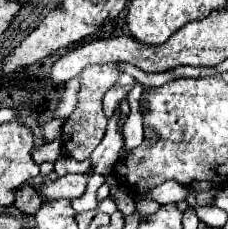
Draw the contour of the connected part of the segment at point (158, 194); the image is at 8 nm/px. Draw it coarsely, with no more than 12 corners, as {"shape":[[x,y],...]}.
{"shape":[[170,180],[137,199],[154,199],[161,205],[186,200],[189,187]]}

